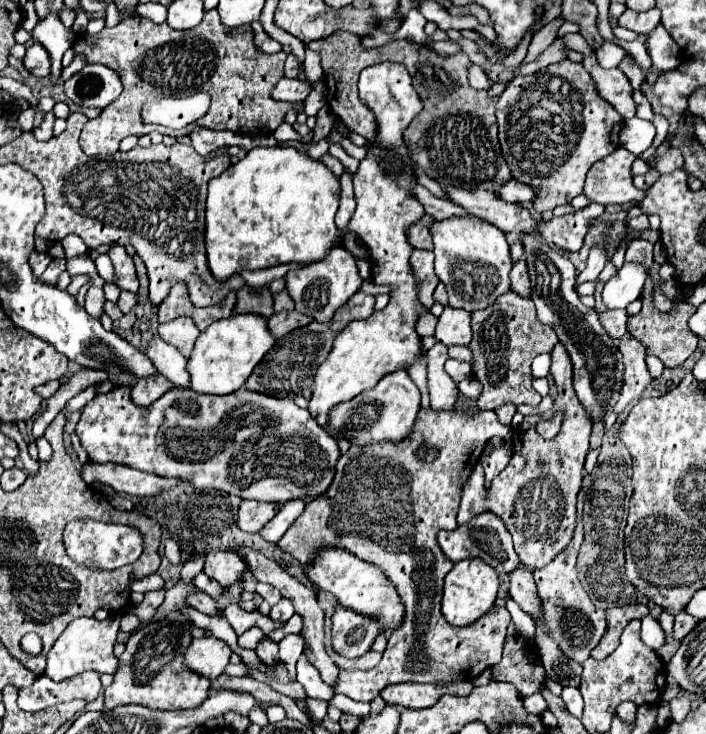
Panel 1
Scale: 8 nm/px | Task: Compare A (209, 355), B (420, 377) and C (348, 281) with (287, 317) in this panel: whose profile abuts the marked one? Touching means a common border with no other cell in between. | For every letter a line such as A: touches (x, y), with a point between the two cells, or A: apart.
A: touches (270, 329)
B: apart
C: touches (304, 313)

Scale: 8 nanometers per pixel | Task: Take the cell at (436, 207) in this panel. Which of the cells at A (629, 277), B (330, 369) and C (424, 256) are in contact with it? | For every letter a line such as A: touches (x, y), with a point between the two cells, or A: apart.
A: apart
B: touches (418, 199)
C: apart

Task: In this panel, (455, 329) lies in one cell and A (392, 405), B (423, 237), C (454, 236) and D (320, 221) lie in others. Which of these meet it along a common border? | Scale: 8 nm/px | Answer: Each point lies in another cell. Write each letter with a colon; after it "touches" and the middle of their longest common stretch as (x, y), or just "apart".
A: apart
B: apart
C: touches (459, 308)
D: apart

